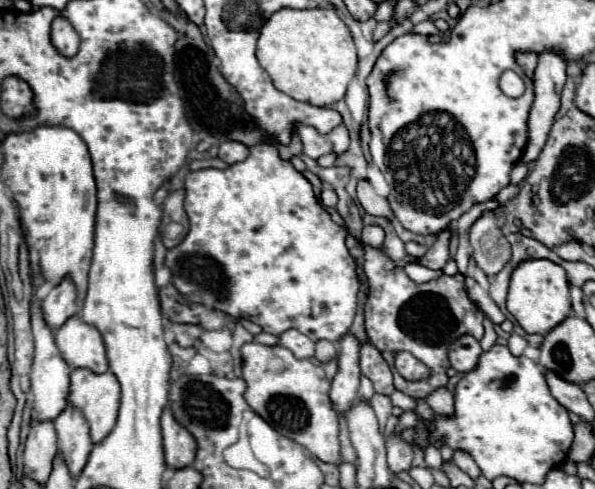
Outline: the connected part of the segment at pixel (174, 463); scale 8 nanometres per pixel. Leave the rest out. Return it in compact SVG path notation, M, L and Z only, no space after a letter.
M165 409L161 417L161 429L163 429L163 447L165 447L165 461L171 469L185 469L193 465L197 443L191 437L191 433L181 427L169 409Z

